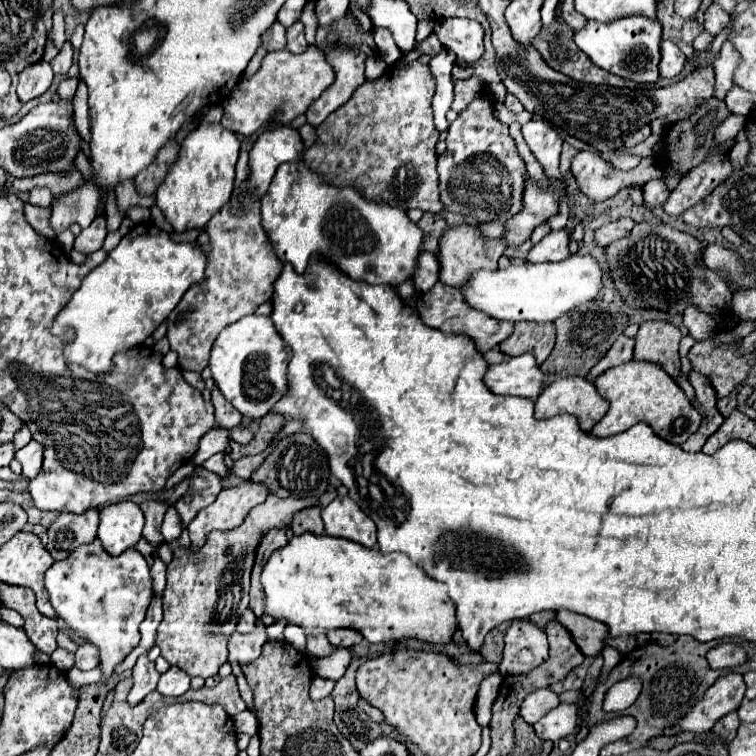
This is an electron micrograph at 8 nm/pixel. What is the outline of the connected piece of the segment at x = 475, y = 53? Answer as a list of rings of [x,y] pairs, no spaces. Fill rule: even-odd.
[[[447,18],[443,22],[437,22],[433,32],[437,34],[439,42],[455,52],[457,62],[471,64],[481,58],[483,54],[483,26],[475,20],[467,18]]]

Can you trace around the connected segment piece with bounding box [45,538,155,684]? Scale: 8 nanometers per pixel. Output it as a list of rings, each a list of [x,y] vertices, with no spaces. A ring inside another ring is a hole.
[[[95,538],[91,544],[73,550],[65,560],[53,562],[45,572],[45,588],[57,618],[99,650],[99,684],[105,684],[115,672],[115,666],[121,664],[141,640],[139,626],[155,596],[147,560],[135,548],[129,548],[119,556],[111,556]]]

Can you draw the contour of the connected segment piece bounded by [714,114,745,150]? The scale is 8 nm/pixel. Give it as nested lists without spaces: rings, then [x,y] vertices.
[[[731,114],[725,122],[721,122],[719,128],[717,128],[717,132],[715,132],[715,150],[722,147],[729,138],[737,136],[737,132],[739,132],[743,126],[745,126],[745,116],[739,116],[739,114]]]

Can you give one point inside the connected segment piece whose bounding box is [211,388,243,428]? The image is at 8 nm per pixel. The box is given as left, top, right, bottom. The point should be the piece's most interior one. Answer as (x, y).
(227, 417)

